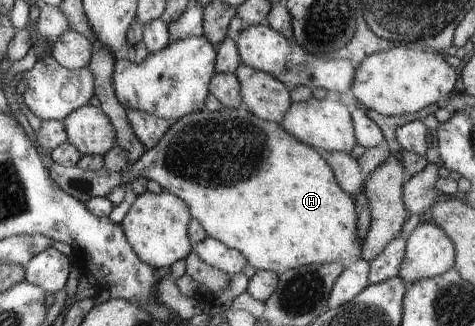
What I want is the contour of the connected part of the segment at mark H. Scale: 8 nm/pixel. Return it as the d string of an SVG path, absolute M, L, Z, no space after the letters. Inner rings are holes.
M224 107L216 112L202 109L172 122L160 142L147 149L137 163L128 165L122 173L108 172L105 168L87 171L56 163L48 171L57 187L82 204L92 197L106 196L120 185L130 185L136 178L152 180L186 203L191 217L202 225L207 237L244 255L256 270L271 270L280 275L307 264L361 258L356 201L340 188L327 161L311 146L286 134L280 124L263 121L243 107Z

